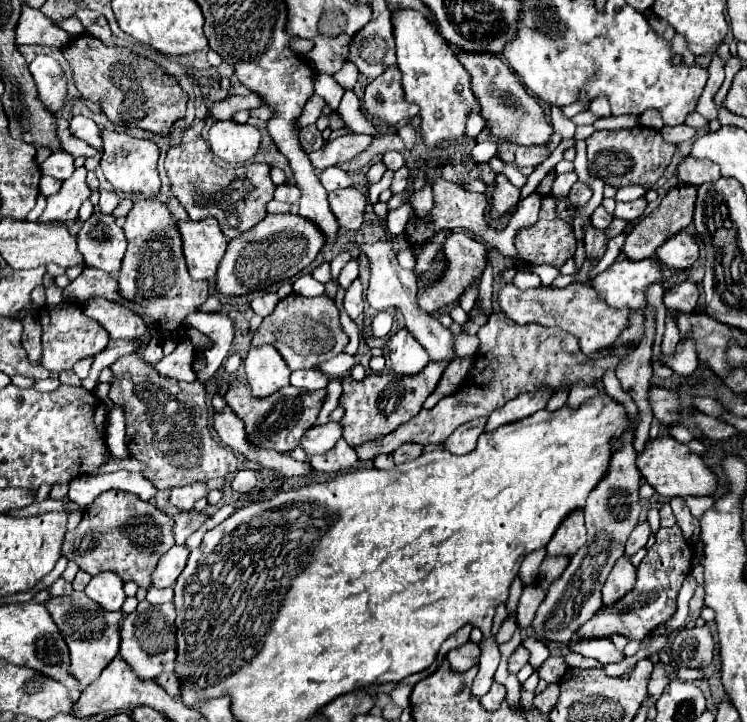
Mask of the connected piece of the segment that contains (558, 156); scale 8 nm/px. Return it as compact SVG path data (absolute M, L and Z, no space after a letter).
M574 138L572 140L562 140L558 144L558 148L550 154L550 156L540 165L538 165L534 171L528 176L527 183L520 191L520 201L528 197L531 193L535 191L540 181L545 177L551 168L555 167L560 160L562 160L562 154L566 148L574 146Z

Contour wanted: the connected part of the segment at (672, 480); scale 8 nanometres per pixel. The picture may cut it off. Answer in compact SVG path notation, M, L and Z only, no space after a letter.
M658 436L654 440L648 440L644 450L638 454L636 464L644 476L644 480L662 496L674 498L674 496L706 496L712 494L716 488L716 476L710 472L710 468L702 462L698 454L692 454L684 444L674 440L672 436Z

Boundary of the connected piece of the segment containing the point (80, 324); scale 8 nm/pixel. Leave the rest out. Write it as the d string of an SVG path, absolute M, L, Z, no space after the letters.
M76 302L42 306L38 314L40 314L40 324L42 324L42 360L40 364L52 374L70 370L82 358L96 356L100 350L106 348L110 340L106 330L102 330L102 326L98 326L98 322L94 322L92 318L86 318L82 306L78 306Z

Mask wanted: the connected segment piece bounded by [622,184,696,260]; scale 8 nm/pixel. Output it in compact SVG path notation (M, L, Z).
M678 184L674 186L658 204L658 208L654 208L648 216L644 216L634 230L628 234L622 252L632 258L632 260L644 260L644 258L652 258L656 248L662 246L668 238L672 238L676 232L682 232L690 226L692 222L692 214L694 214L694 200L696 200L696 188L694 186L686 186L686 184Z

